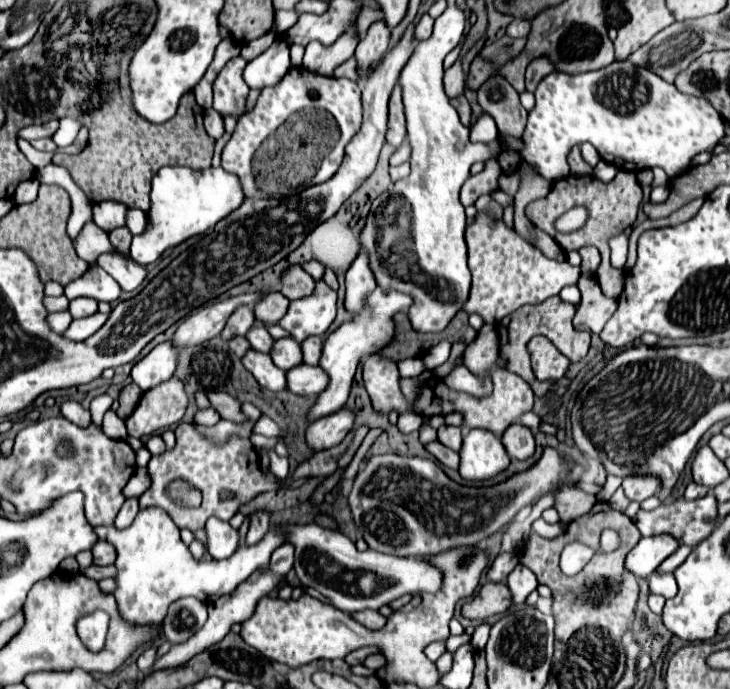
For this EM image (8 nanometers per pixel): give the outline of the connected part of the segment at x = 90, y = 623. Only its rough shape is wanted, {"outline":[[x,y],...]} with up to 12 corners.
{"outline":[[94,611],[76,623],[78,637],[102,651],[110,617]]}

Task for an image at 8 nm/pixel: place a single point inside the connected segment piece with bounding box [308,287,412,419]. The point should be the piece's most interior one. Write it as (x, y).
(371, 330)

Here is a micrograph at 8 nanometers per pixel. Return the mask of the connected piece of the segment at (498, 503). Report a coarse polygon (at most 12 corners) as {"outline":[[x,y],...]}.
{"outline":[[546,447],[502,485],[464,487],[432,459],[376,455],[348,495],[372,551],[476,545],[556,489]]}

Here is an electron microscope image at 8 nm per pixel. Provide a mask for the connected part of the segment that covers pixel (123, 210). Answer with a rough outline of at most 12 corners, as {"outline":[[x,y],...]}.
{"outline":[[93,203],[94,223],[112,231],[126,223],[122,203]]}

